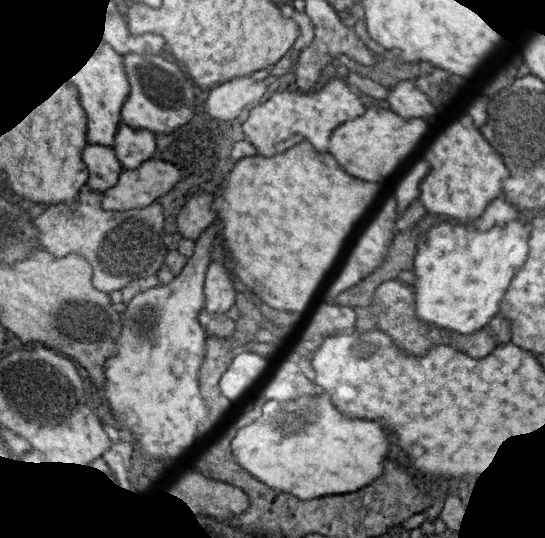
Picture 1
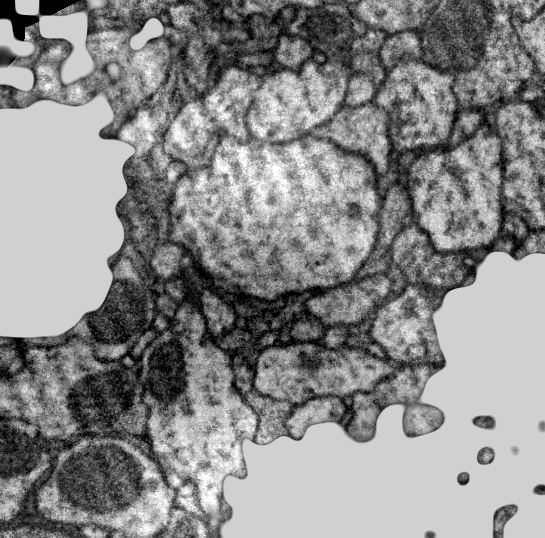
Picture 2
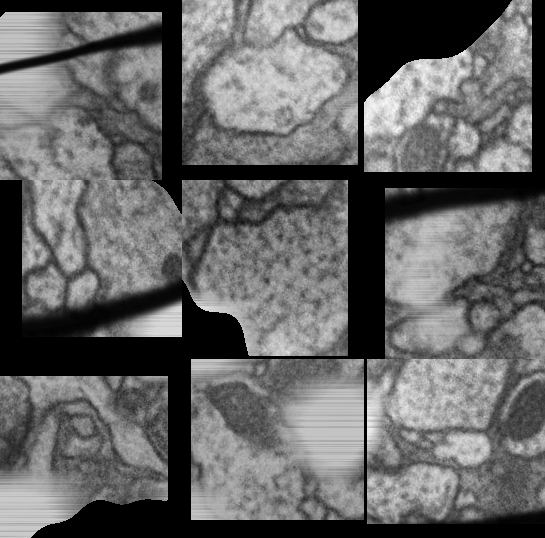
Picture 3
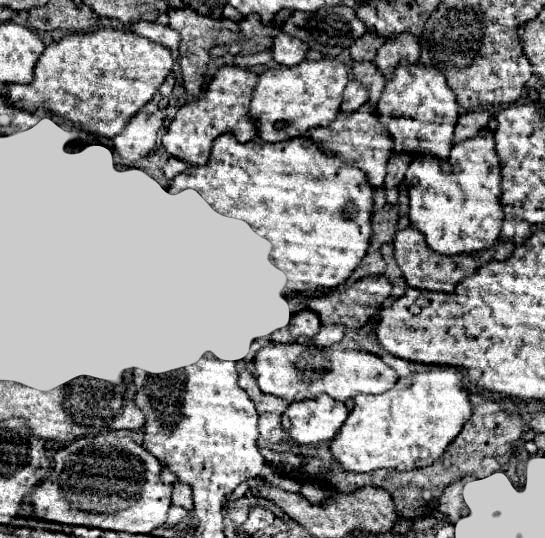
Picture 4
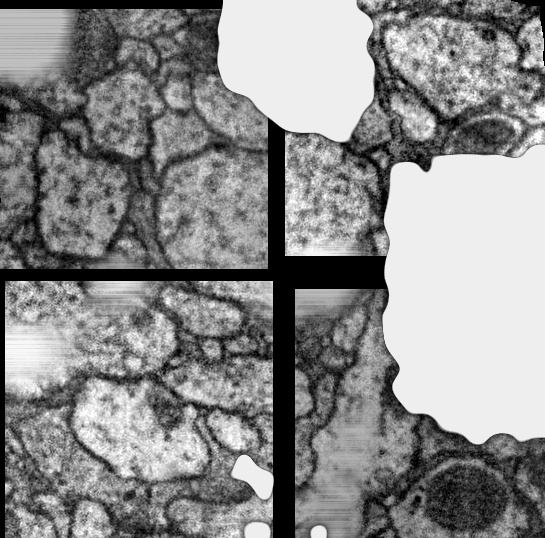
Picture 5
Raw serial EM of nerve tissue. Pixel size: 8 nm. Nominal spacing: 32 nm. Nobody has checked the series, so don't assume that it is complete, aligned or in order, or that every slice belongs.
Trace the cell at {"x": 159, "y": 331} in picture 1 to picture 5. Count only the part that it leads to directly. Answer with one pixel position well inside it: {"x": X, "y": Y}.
{"x": 370, "y": 443}

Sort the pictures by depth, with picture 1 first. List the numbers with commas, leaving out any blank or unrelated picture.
1, 5, 2, 3, 4

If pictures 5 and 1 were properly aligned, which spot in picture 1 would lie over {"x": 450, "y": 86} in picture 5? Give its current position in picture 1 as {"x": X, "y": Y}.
{"x": 215, "y": 55}

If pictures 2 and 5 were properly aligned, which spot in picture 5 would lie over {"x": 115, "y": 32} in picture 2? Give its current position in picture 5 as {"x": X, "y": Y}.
{"x": 441, "y": 19}

